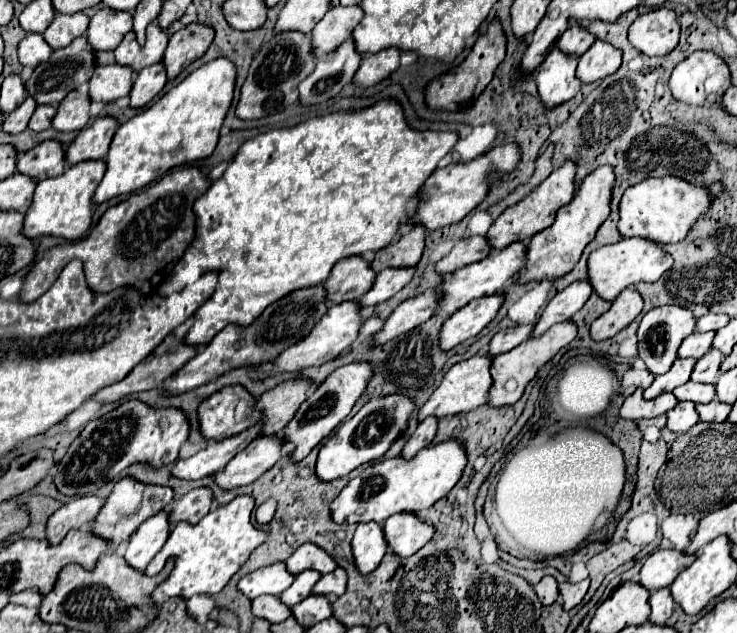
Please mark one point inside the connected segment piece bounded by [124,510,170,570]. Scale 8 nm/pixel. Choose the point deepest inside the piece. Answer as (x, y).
(150, 537)

